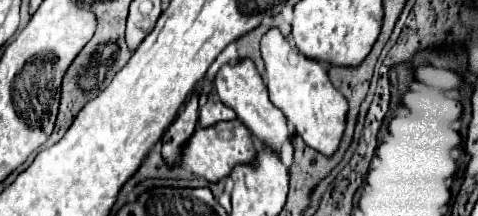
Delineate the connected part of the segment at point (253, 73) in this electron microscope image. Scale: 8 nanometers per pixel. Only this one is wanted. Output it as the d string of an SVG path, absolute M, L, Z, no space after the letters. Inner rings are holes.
M244 58L244 60L238 60L236 64L222 64L216 78L214 78L214 90L216 90L218 98L238 114L238 118L244 122L244 126L260 142L264 142L272 150L280 152L280 146L284 144L284 140L288 140L292 136L292 132L288 130L286 116L270 102L266 84L264 84L262 76L258 74L252 60Z

